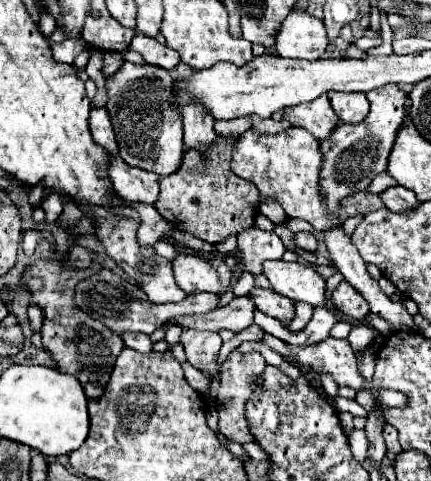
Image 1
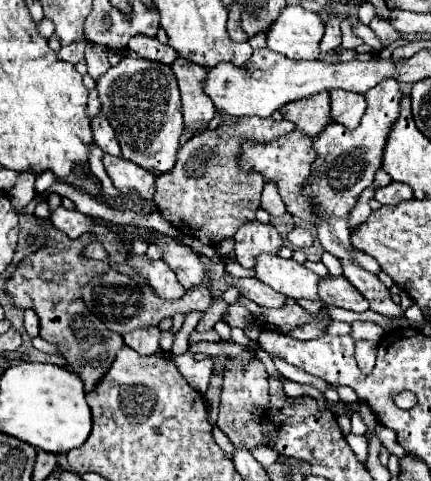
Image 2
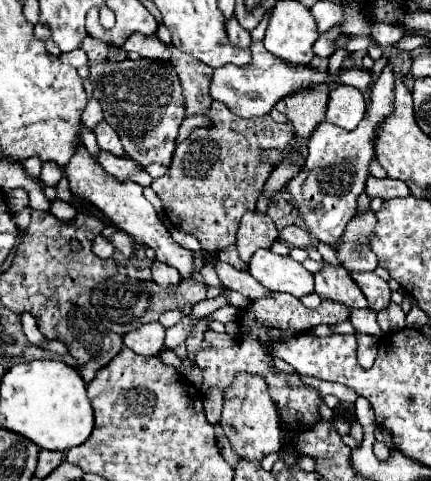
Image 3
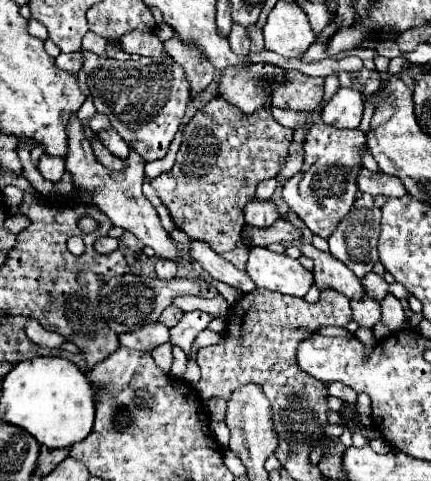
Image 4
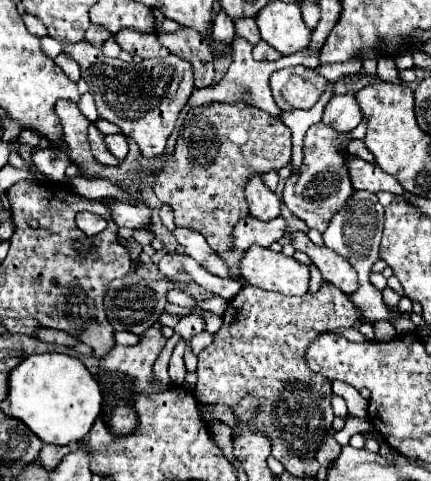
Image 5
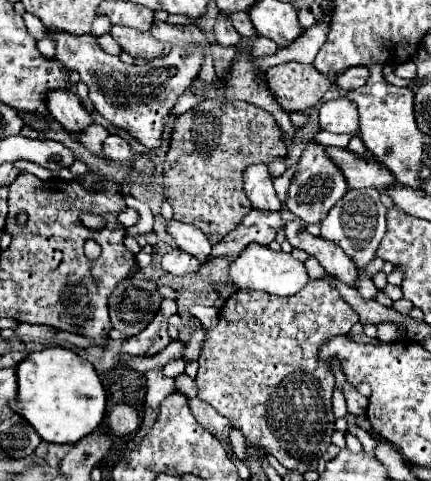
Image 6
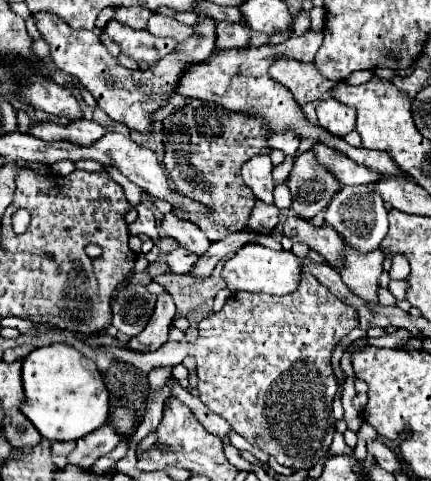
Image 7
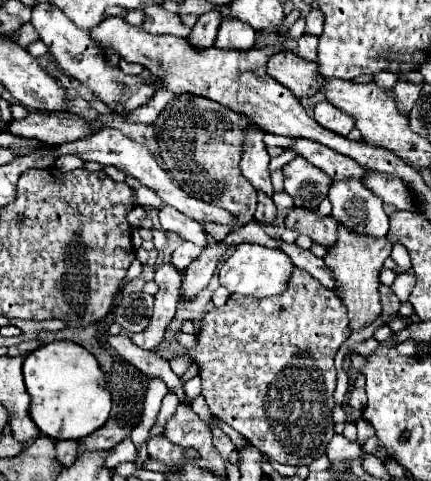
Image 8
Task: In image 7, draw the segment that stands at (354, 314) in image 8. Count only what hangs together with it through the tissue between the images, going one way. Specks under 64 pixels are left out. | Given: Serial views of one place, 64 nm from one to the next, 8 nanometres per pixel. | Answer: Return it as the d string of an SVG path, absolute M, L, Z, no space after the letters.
M344 248L348 252L344 268L340 268L340 276L348 288L352 288L354 294L360 298L376 304L378 296L378 276L382 274L382 262L384 254L370 252L368 256L360 256L360 252L352 252L350 248Z

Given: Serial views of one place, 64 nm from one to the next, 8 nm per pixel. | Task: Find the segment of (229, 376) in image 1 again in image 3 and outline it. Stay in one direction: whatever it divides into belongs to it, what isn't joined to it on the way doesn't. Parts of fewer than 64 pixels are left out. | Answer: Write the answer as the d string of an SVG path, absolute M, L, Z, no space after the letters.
M240 372L238 376L234 376L232 384L224 390L222 418L218 424L224 428L224 434L228 436L234 452L240 458L260 464L262 456L278 452L282 448L282 430L280 430L280 418L276 414L276 404L268 394L268 384L264 376L260 374Z

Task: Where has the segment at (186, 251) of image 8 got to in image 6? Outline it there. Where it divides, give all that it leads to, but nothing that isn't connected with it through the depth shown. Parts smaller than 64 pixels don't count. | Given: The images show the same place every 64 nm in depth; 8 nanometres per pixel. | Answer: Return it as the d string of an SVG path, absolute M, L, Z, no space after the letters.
M174 248L174 250L168 252L168 254L164 254L160 266L162 266L164 272L174 274L174 276L198 274L200 268L202 268L202 264L200 264L194 256L188 256L184 250L178 250L178 248Z

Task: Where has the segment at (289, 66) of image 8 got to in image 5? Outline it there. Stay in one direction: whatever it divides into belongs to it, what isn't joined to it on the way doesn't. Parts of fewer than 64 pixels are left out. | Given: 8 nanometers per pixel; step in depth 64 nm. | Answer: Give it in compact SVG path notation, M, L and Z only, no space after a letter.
M292 66L278 70L270 76L270 88L274 102L280 110L312 108L324 92L326 78L306 66Z

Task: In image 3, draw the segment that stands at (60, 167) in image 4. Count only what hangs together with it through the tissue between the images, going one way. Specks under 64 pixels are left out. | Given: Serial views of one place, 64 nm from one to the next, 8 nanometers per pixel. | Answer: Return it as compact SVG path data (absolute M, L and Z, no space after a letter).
M44 164L42 166L42 186L56 186L62 178L60 168L56 168L56 164Z

